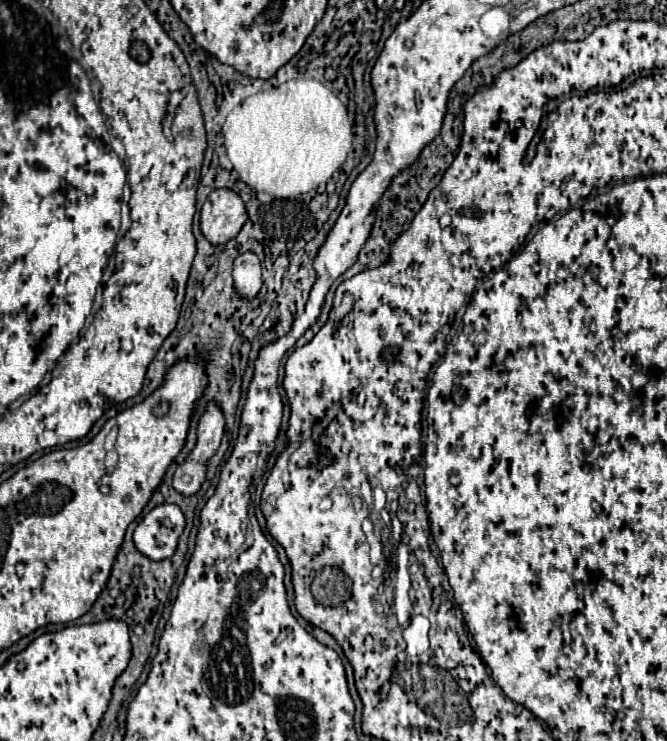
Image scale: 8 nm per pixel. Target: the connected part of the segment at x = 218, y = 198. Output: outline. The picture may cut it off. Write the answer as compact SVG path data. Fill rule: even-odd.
M221 187L215 189L201 209L201 233L213 243L221 245L237 237L247 221L247 207L239 193Z

